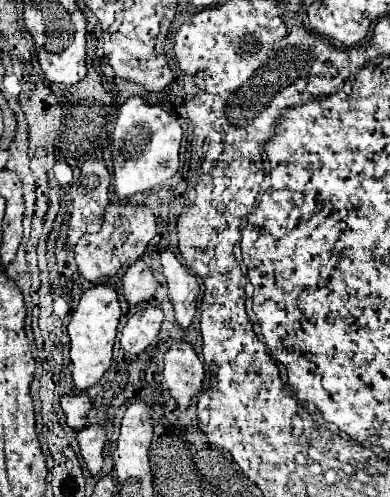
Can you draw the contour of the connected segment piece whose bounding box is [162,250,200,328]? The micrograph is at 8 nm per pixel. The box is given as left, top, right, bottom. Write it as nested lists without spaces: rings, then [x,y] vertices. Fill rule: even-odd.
[[[172,250],[162,252],[162,270],[170,288],[170,302],[176,312],[176,322],[182,328],[192,324],[196,314],[196,298],[198,298],[198,280],[182,266]]]

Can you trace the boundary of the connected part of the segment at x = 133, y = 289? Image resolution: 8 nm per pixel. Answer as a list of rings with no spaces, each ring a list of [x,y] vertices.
[[[136,260],[130,264],[122,278],[122,288],[124,288],[124,298],[130,306],[136,306],[144,300],[150,300],[152,294],[158,288],[156,278],[152,276],[152,270],[146,266],[144,260]]]

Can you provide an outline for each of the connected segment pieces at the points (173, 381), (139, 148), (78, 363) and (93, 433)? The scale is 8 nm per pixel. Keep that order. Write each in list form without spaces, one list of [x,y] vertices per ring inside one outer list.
[[[174,340],[164,354],[164,380],[180,410],[190,406],[190,400],[202,390],[204,364],[186,340]]]
[[[140,96],[128,98],[120,106],[120,114],[118,114],[112,138],[114,138],[112,142],[114,190],[120,198],[150,190],[178,172],[182,128],[178,118],[162,110],[160,106],[148,104]]]
[[[96,284],[82,294],[78,308],[72,312],[72,320],[68,324],[68,334],[72,342],[72,348],[70,348],[72,378],[76,384],[74,392],[88,390],[110,368],[112,346],[114,346],[120,314],[122,312],[120,312],[120,302],[118,302],[118,292],[112,284]]]
[[[90,424],[78,430],[78,444],[84,456],[84,462],[92,476],[100,474],[102,468],[102,450],[106,444],[106,432],[100,424]]]

